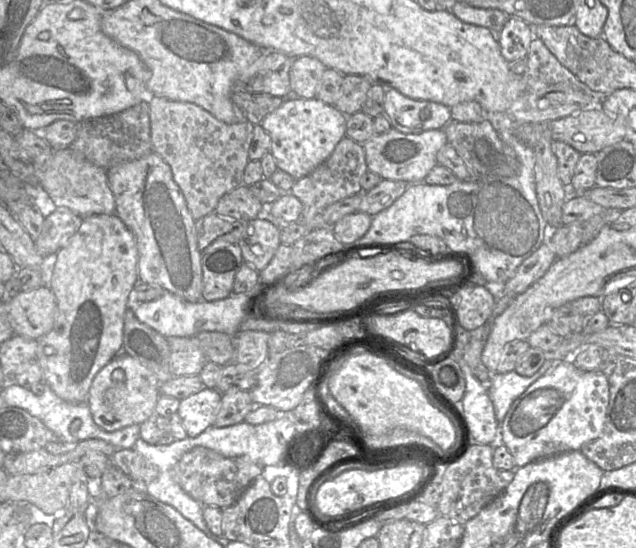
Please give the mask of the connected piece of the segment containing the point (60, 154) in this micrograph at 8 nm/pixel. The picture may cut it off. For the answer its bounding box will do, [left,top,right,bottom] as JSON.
[33,148,115,218]

